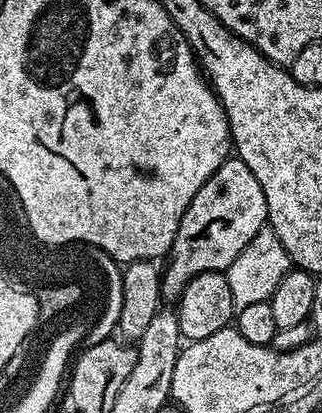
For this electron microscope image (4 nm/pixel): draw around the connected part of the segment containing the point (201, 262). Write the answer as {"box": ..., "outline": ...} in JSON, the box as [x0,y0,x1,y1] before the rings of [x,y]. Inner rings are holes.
{"box":[162,156,268,304],"outline":[[[236,156],[227,158],[224,164],[220,164],[220,168],[216,168],[216,172],[212,172],[212,176],[206,181],[204,188],[200,188],[200,192],[196,192],[196,196],[192,196],[192,204],[188,204],[188,208],[180,220],[176,240],[165,259],[162,270],[163,299],[170,304],[177,303],[178,299],[182,297],[186,285],[196,276],[200,276],[204,272],[227,270],[232,264],[232,260],[236,260],[236,256],[240,256],[240,252],[244,252],[244,244],[248,244],[248,240],[252,240],[252,236],[256,236],[256,232],[260,232],[267,225],[267,212],[268,204],[264,200],[264,188],[260,188],[260,180],[256,180],[256,176],[252,176],[252,168],[248,168],[248,164],[244,164]]]}

